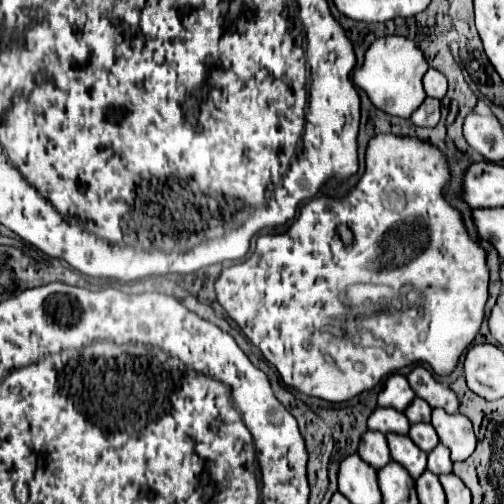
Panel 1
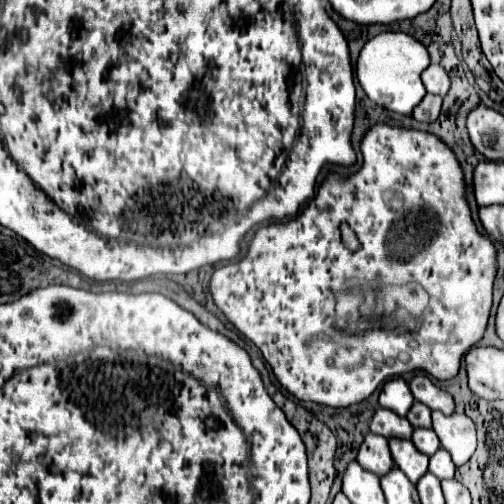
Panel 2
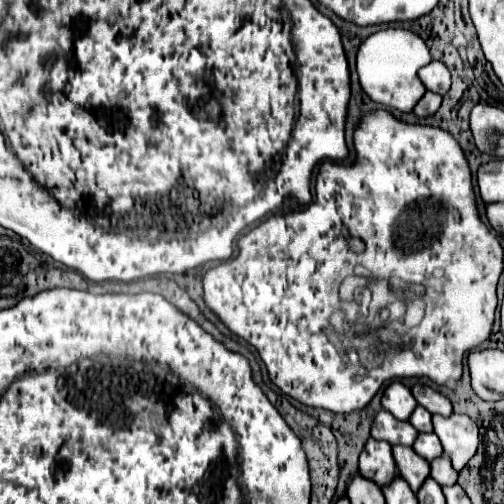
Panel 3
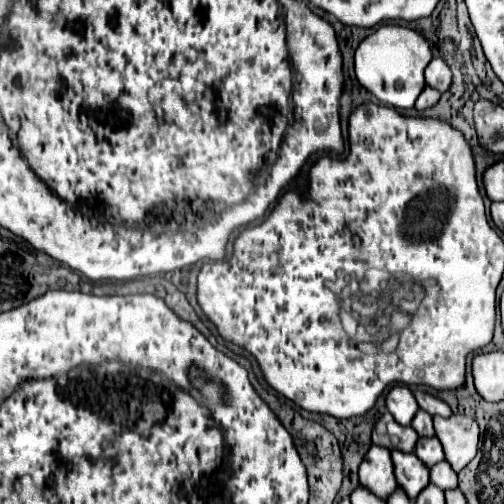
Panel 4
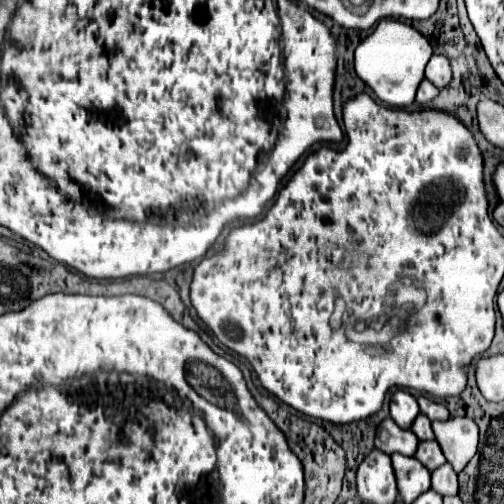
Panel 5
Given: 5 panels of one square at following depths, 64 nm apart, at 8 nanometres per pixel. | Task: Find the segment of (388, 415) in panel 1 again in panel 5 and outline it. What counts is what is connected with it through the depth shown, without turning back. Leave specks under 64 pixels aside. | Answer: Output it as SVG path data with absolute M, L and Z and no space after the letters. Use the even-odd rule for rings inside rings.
M390 416L384 418L376 430L376 448L392 454L392 452L400 452L404 456L414 456L418 446L418 438L412 430L404 430L400 428Z

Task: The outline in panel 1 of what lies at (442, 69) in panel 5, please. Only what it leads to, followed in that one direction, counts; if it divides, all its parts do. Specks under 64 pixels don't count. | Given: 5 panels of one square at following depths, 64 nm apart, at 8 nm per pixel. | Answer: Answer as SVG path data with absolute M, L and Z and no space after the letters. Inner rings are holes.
M430 68L424 74L424 90L432 98L442 98L446 94L446 78L444 78L444 74L434 70L434 68Z

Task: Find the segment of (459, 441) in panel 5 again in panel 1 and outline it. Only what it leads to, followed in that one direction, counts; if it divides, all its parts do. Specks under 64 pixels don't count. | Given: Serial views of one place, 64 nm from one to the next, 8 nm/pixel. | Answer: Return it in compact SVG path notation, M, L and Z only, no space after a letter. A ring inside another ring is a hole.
M436 408L432 412L432 426L436 428L440 442L452 452L454 462L466 460L474 452L476 436L472 430L472 422L464 414L448 414L442 408Z

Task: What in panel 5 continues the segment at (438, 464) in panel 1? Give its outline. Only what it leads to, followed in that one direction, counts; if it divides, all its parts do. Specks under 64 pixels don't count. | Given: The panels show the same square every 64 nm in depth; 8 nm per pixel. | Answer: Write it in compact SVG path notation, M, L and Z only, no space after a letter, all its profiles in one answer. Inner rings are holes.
M442 464L440 468L432 470L432 488L440 492L442 496L446 494L456 494L458 492L458 480L456 472L452 470L450 464Z

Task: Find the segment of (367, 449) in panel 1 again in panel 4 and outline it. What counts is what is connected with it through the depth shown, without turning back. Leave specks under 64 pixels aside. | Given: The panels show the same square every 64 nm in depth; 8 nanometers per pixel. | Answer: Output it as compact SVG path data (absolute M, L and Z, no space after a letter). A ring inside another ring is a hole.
M376 444L370 446L360 464L360 482L380 498L388 498L388 494L394 492L398 484L394 478L394 464L388 448Z

